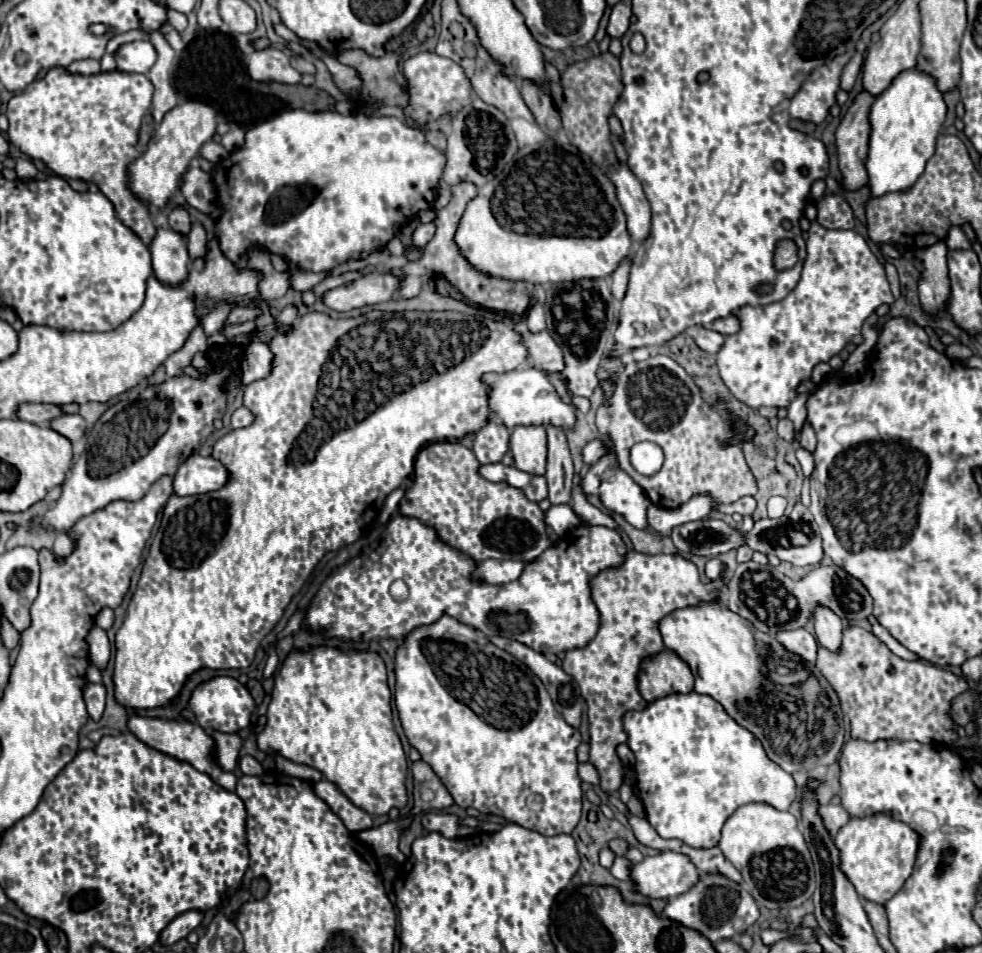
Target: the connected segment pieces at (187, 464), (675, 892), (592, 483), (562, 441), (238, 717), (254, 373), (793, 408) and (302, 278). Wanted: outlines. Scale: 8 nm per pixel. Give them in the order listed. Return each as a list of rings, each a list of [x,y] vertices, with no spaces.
[[[201,454],[189,456],[179,464],[173,476],[173,492],[177,496],[193,496],[219,490],[227,484],[227,468],[215,458],[203,458]]]
[[[661,852],[657,856],[647,856],[641,864],[635,864],[631,880],[635,890],[641,894],[671,900],[695,886],[695,880],[699,880],[699,870],[689,856]]]
[[[607,454],[603,456],[597,464],[591,466],[591,470],[583,476],[581,480],[581,490],[583,494],[597,494],[603,498],[603,504],[617,512],[617,514],[623,514],[627,518],[627,522],[639,530],[647,530],[647,516],[645,516],[645,510],[647,506],[651,504],[643,492],[643,488],[639,484],[633,482],[633,478],[629,474],[625,474],[619,466],[617,466],[617,458],[615,454]]]
[[[547,428],[547,472],[549,502],[569,504],[573,488],[573,462],[563,428]]]
[[[215,676],[211,680],[205,680],[201,682],[191,698],[189,698],[189,708],[195,712],[195,718],[197,718],[197,724],[205,730],[219,730],[219,732],[225,732],[225,734],[235,734],[243,728],[247,728],[251,724],[251,716],[253,716],[253,710],[255,710],[255,702],[249,694],[249,690],[237,682],[235,678],[231,676]]]
[[[251,342],[245,354],[245,360],[241,364],[243,370],[243,384],[249,384],[253,380],[259,380],[271,372],[271,360],[273,354],[269,352],[269,346],[263,342]]]
[[[811,393],[799,394],[788,407],[787,417],[793,422],[796,432],[801,431],[802,426],[806,421],[806,401],[807,398],[809,398],[809,394]]]
[[[289,268],[287,270],[289,272],[289,282],[291,282],[291,286],[295,288],[295,290],[299,290],[299,292],[305,292],[305,290],[311,290],[317,282],[321,282],[327,274],[313,274],[313,272],[303,272],[303,270],[299,270],[299,268]]]

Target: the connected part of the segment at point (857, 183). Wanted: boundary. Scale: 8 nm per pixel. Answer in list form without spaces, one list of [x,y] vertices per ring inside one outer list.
[[[859,92],[835,132],[843,186],[851,190],[867,184],[867,170],[863,168],[863,160],[867,158],[867,136],[871,134],[867,112],[871,110],[873,100],[875,96],[871,96],[869,92]]]

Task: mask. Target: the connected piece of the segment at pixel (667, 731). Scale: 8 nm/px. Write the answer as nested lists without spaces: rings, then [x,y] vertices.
[[[697,692],[665,696],[665,698],[661,698],[661,700],[651,702],[651,704],[649,704],[645,710],[641,710],[641,712],[635,712],[635,710],[627,712],[625,718],[623,718],[623,726],[625,726],[625,732],[627,732],[627,736],[629,736],[627,744],[629,744],[629,748],[633,750],[635,760],[637,760],[637,762],[635,762],[635,776],[637,776],[635,792],[639,794],[639,798],[641,798],[643,804],[645,804],[645,812],[647,812],[649,824],[651,824],[651,826],[657,830],[657,834],[663,836],[663,838],[677,838],[677,840],[681,840],[681,842],[685,842],[685,844],[689,844],[689,846],[695,846],[695,848],[713,848],[713,846],[717,846],[717,842],[719,842],[723,822],[725,822],[739,806],[749,804],[749,802],[765,802],[765,804],[771,804],[771,806],[777,808],[777,810],[789,810],[791,802],[793,802],[795,796],[797,796],[793,776],[787,774],[779,764],[775,764],[773,760],[769,760],[767,754],[765,754],[765,750],[763,750],[763,746],[761,746],[761,742],[759,742],[747,728],[739,726],[731,716],[727,716],[725,708],[723,708],[717,700],[713,700],[711,696],[703,696],[703,694],[697,694]]]

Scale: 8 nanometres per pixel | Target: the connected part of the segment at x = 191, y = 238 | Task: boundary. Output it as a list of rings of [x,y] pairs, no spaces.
[[[199,222],[193,224],[189,236],[187,236],[187,248],[189,248],[189,258],[197,260],[199,256],[203,256],[203,252],[207,250],[207,240],[205,240],[205,230]]]

